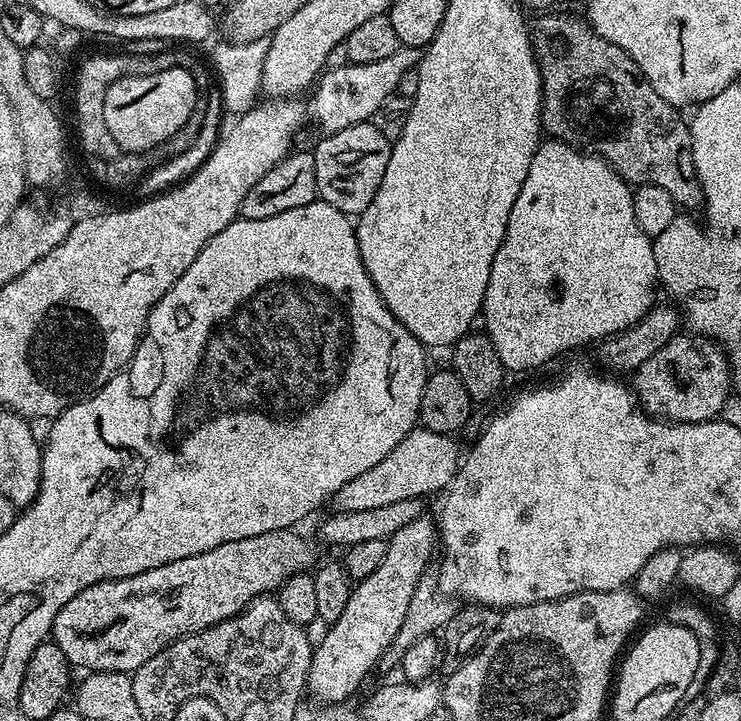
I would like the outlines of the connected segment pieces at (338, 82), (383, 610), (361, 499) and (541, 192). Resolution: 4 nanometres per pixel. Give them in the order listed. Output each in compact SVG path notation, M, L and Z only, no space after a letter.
M401 46L394 50L394 54L389 54L387 58L381 58L378 62L346 63L337 68L328 68L311 89L311 123L316 123L321 128L321 133L327 134L346 130L346 126L371 121L374 110L378 110L378 106L386 102L386 98L399 93L403 75L413 72L420 63L421 55L421 49Z
M431 515L419 516L388 540L386 558L378 570L351 589L342 616L328 626L326 638L312 649L306 692L321 704L343 704L360 688L368 671L383 661L410 607L418 582L429 571L432 551L438 548L438 524Z
M414 427L378 466L370 466L366 474L358 474L334 497L334 508L338 512L354 510L375 510L377 506L391 506L393 502L402 502L405 498L426 498L430 492L443 493L456 476L460 468L462 451L455 439L446 434L434 434L434 430Z
M551 138L545 139L537 148L530 162L530 174L526 174L526 182L522 182L522 190L518 190L518 198L514 198L514 206L508 215L506 235L498 254L494 254L494 266L490 266L490 282L486 286L484 306L482 309L483 331L494 342L494 350L503 362L505 369L520 372L523 368L536 368L539 364L548 364L555 356L568 352L571 348L580 348L583 344L591 345L610 336L617 336L627 328L634 326L653 307L658 292L656 279L656 263L652 240L638 226L638 218L634 218L632 205L633 189L627 180L622 179L613 168L598 156L589 156L569 144Z

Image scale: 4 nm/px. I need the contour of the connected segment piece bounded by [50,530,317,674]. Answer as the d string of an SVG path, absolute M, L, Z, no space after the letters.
M296 530L222 542L222 546L214 546L214 550L206 550L190 558L178 558L178 562L166 562L142 574L127 576L125 580L103 580L82 590L74 598L70 598L70 602L66 602L62 610L58 610L52 623L50 640L60 647L69 664L77 669L84 668L89 673L131 674L139 670L142 662L150 662L150 658L154 658L154 654L158 654L168 644L229 620L258 596L275 593L290 577L308 572L317 563L315 560L315 546L306 537L299 536Z

